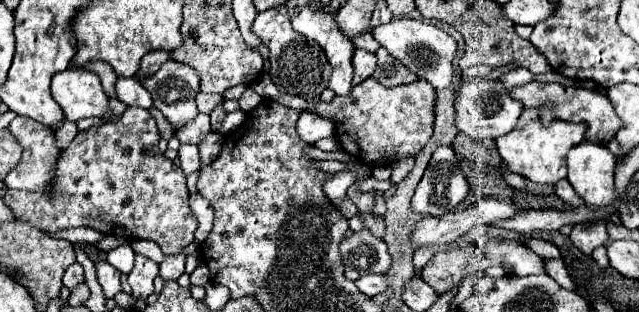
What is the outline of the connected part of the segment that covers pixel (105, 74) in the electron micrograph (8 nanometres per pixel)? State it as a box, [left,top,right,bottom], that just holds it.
[84,61,116,97]

